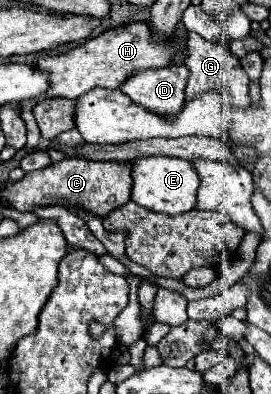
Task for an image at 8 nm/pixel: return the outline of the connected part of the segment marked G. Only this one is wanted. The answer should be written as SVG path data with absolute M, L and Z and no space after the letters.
M189 32L185 54L187 56L185 56L183 64L189 68L189 78L187 78L187 86L185 86L185 100L193 100L203 92L217 90L219 94L227 96L225 102L229 108L247 108L249 106L249 102L251 102L251 98L247 98L249 78L247 78L245 70L241 68L239 58L235 58L227 46L205 42L199 34Z

